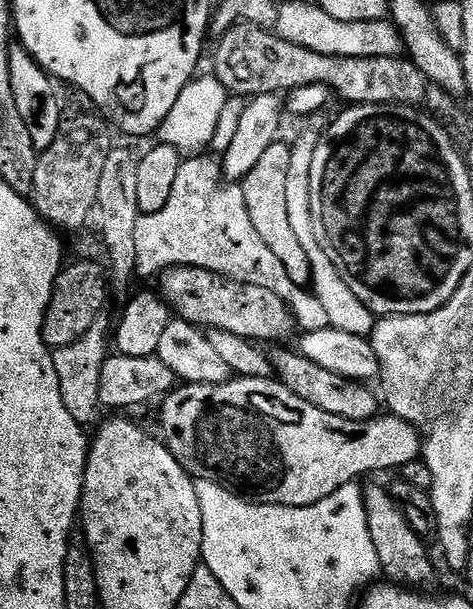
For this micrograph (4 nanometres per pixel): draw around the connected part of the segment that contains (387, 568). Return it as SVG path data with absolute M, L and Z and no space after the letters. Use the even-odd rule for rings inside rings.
M365 485L365 510L367 511L367 527L371 530L371 540L375 542L375 552L379 555L381 572L392 584L412 587L417 591L425 591L428 585L437 581L437 569L429 558L429 549L421 542L421 537L414 525L403 515L388 488L381 485Z

